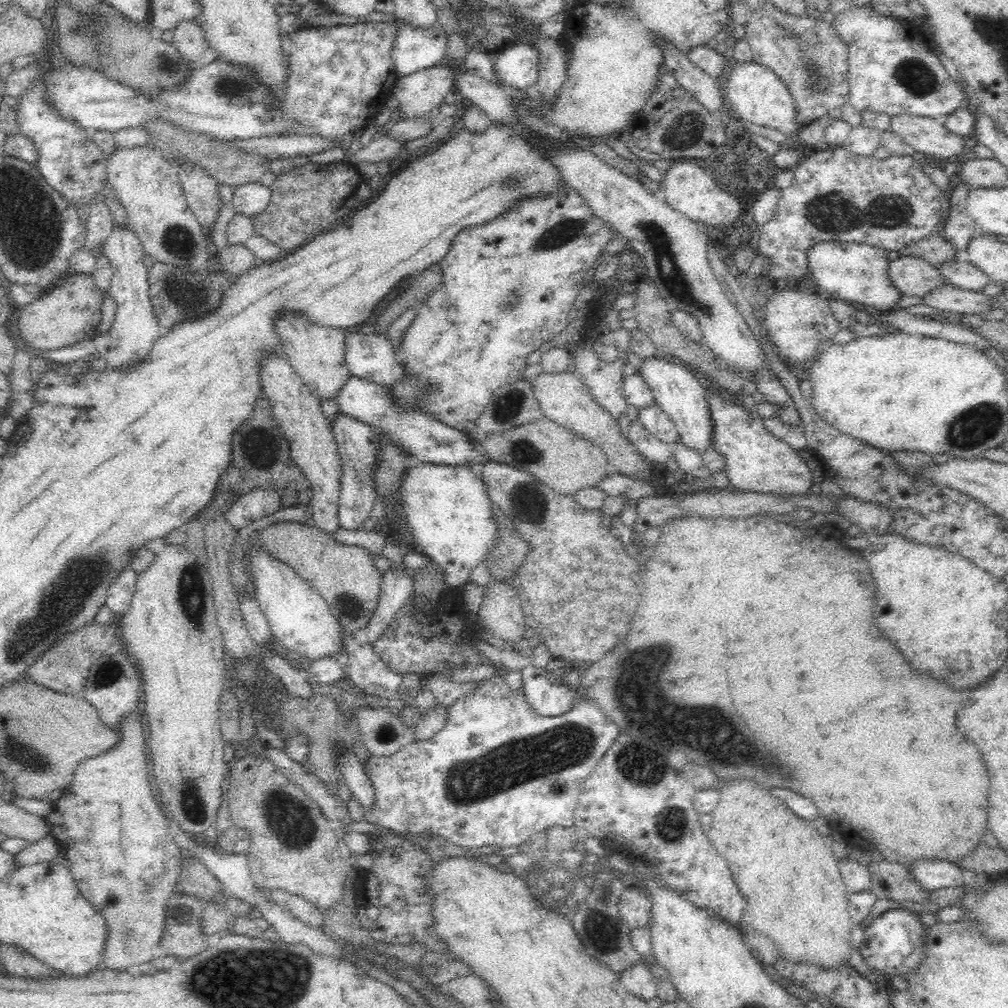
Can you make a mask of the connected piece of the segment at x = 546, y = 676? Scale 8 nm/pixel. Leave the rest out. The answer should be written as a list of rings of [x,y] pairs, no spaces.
[[[529,665],[520,670],[522,694],[532,710],[544,716],[560,716],[570,710],[578,690],[561,680],[555,680],[545,667]]]

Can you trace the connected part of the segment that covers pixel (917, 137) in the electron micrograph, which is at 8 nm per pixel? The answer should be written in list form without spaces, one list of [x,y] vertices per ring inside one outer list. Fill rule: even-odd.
[[[891,115],[889,130],[903,139],[916,152],[941,163],[950,158],[961,159],[969,147],[969,138],[955,136],[933,118],[914,115]]]

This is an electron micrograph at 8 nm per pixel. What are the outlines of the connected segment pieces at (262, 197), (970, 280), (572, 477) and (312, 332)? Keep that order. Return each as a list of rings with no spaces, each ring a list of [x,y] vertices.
[[[259,182],[241,184],[233,188],[233,208],[236,213],[254,217],[266,208],[271,190]]]
[[[962,258],[946,260],[934,265],[942,279],[948,285],[952,285],[962,290],[978,291],[988,285],[990,279],[980,269],[972,263]]]
[[[544,416],[512,430],[489,434],[481,450],[489,459],[528,472],[553,491],[566,496],[597,486],[611,470],[599,446]]]
[[[280,312],[274,318],[275,333],[279,336],[282,355],[294,367],[304,384],[318,401],[334,399],[351,375],[345,364],[347,330],[314,324],[299,312]]]

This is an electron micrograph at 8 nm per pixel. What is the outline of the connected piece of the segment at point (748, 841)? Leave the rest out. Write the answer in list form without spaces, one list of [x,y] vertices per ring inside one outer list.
[[[734,780],[730,784],[724,784],[722,790],[720,790],[720,802],[718,802],[716,810],[712,812],[712,820],[714,820],[712,828],[710,828],[710,832],[706,833],[706,836],[714,844],[713,847],[718,852],[718,855],[726,860],[733,882],[742,894],[742,897],[744,897],[744,902],[746,902],[746,908],[742,910],[740,924],[736,926],[744,930],[750,929],[750,932],[756,932],[759,936],[772,940],[779,957],[786,958],[789,962],[810,963],[810,965],[818,965],[822,969],[841,969],[842,967],[847,967],[851,960],[850,951],[853,949],[850,942],[851,930],[856,924],[851,919],[847,905],[847,898],[850,893],[842,881],[837,860],[833,856],[828,840],[821,836],[813,822],[799,818],[792,810],[786,808],[784,802],[772,798],[768,794],[768,790],[764,790],[762,786],[758,786],[752,780]]]

